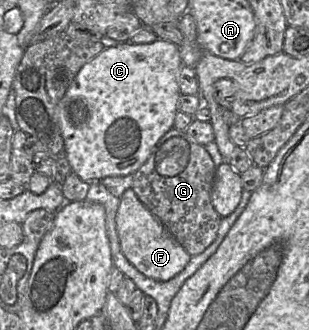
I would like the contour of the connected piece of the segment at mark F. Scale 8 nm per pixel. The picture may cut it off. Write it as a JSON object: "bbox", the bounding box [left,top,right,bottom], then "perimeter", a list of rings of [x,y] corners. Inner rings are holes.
{"bbox":[115,188,191,281],"perimeter":[[[132,188],[127,189],[120,197],[115,221],[122,253],[147,277],[157,281],[168,281],[179,274],[189,262],[191,256],[138,199]]]}

